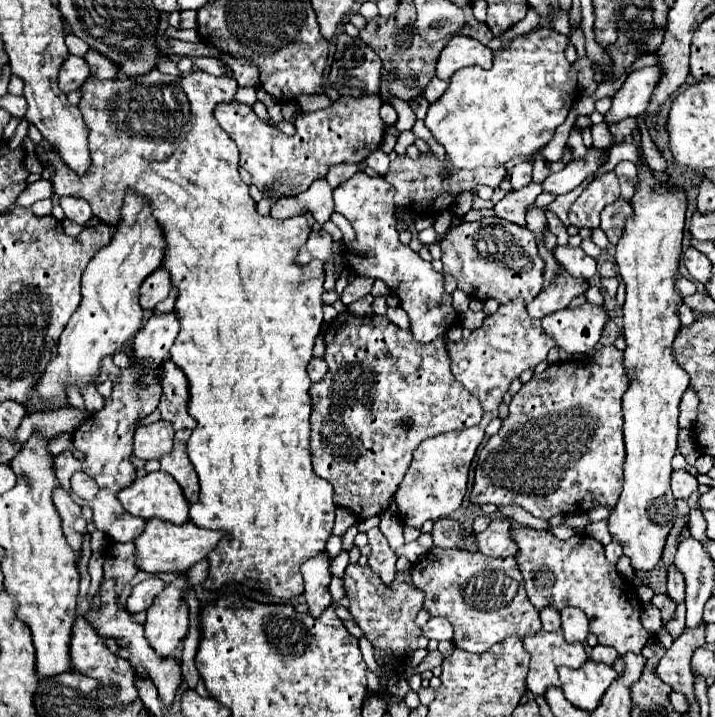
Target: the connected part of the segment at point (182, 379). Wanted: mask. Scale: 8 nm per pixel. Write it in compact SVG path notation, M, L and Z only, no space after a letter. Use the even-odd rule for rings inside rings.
M170 358L162 364L160 384L162 396L158 410L162 414L162 420L170 422L174 430L194 430L196 420L188 414L188 378L184 376L184 372L180 372L180 368L176 368L176 364L172 364Z

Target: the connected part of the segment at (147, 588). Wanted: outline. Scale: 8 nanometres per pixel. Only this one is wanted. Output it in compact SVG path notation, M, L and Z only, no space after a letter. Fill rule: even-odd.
M150 578L150 580L144 580L144 582L136 584L132 588L132 594L128 596L126 608L130 612L144 612L144 610L148 610L152 606L154 598L162 592L164 586L166 584L162 580L158 580L158 578Z

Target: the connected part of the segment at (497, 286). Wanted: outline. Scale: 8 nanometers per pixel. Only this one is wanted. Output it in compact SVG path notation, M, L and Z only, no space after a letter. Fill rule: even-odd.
M496 218L496 224L484 224L484 220L480 220L480 228L476 222L454 226L454 230L448 230L442 238L442 264L442 274L454 276L458 288L476 300L494 298L506 304L514 298L522 298L528 304L542 290L544 262L538 256L534 234L508 220Z

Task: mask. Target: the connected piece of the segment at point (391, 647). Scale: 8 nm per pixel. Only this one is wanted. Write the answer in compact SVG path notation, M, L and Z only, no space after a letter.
M350 564L344 574L344 590L350 598L350 612L356 624L362 628L364 636L372 642L376 660L384 672L394 674L400 662L400 648L402 646L402 662L418 648L426 648L428 640L424 638L422 630L414 626L414 618L422 608L424 594L414 588L410 580L410 572L398 572L396 580L390 586L384 586L372 568L362 568L360 564Z

